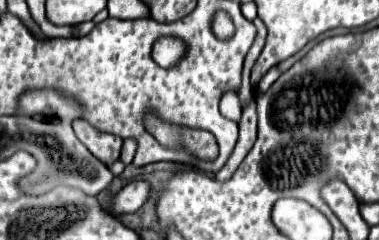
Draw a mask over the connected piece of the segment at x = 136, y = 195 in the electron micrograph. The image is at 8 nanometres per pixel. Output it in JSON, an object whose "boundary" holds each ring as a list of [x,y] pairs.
{"boundary":[[[132,181],[112,197],[110,213],[112,215],[136,213],[146,203],[148,197],[150,197],[150,185],[144,181]]]}

